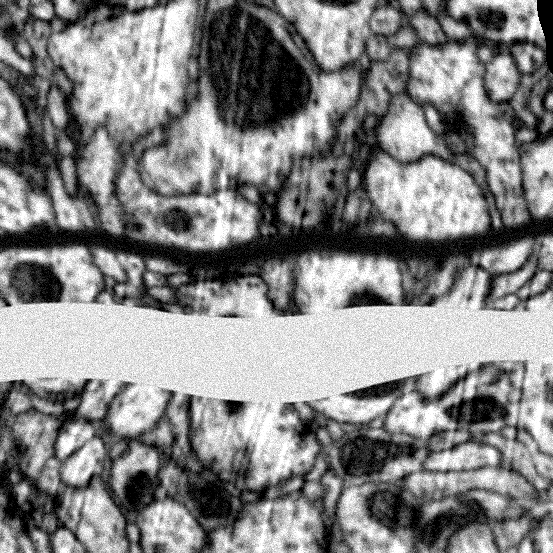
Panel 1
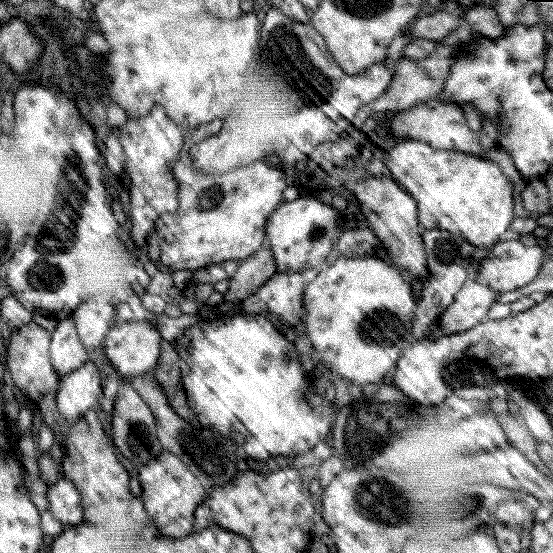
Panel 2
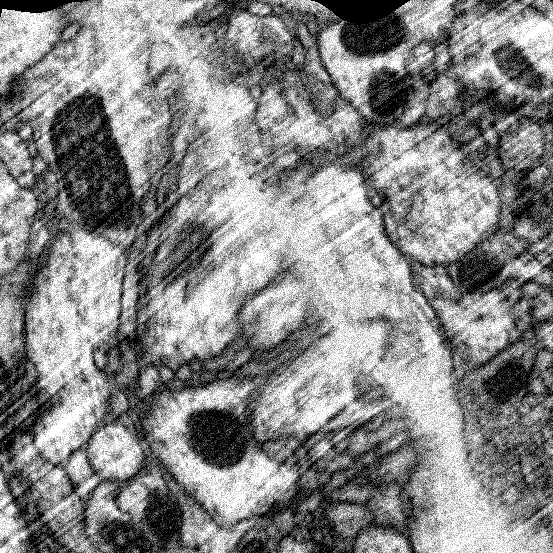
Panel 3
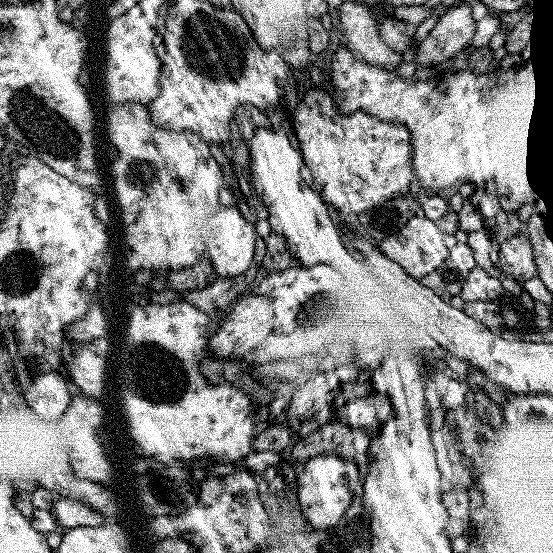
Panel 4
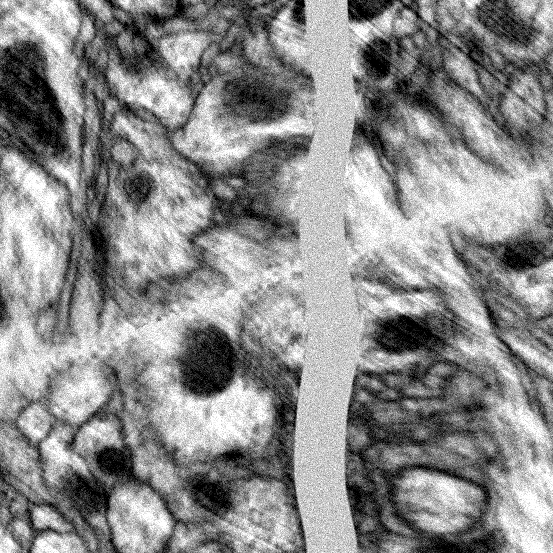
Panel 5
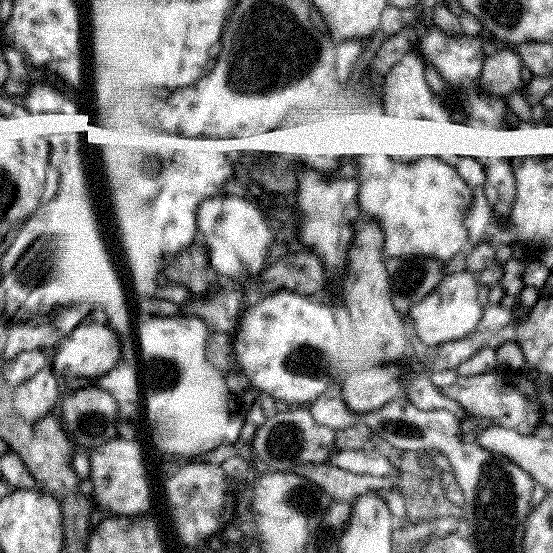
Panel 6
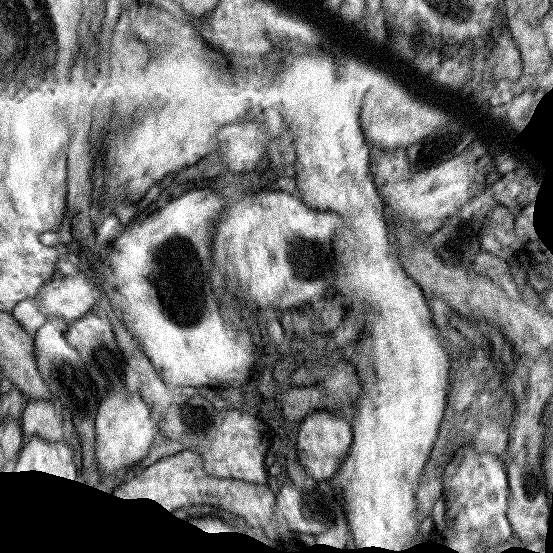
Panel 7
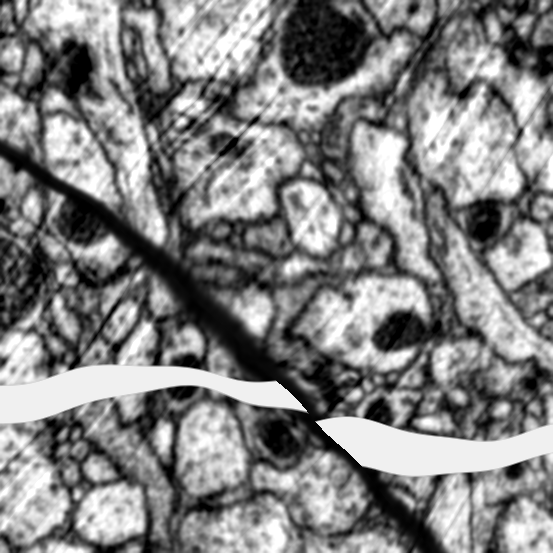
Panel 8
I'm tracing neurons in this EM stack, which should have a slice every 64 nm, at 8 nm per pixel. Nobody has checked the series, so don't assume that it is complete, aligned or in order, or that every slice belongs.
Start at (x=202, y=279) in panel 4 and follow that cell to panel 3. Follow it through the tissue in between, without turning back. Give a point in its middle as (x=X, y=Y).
(x=233, y=358)

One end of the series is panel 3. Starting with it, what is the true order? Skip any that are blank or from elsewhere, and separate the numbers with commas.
3, 7, 5, 4, 8, 6, 1, 2

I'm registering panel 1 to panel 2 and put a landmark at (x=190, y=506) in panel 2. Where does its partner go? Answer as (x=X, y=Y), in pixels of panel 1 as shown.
(x=191, y=546)

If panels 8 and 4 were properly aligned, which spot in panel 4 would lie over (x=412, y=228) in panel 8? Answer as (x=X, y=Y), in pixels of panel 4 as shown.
(x=319, y=229)

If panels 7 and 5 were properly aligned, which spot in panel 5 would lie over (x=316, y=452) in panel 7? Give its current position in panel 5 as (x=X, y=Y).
(x=432, y=506)

